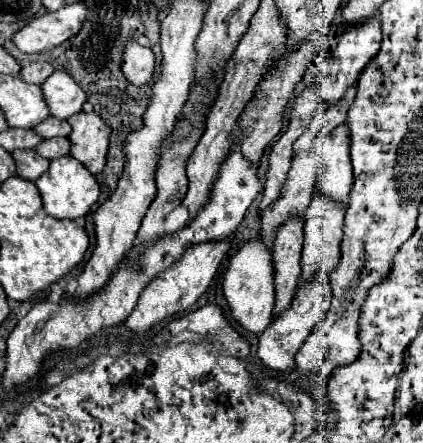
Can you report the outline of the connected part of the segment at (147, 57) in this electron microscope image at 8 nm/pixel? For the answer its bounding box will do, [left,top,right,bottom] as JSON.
[122,43,156,87]

